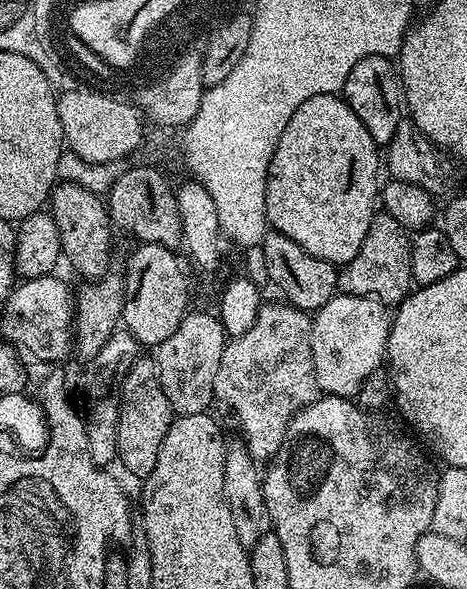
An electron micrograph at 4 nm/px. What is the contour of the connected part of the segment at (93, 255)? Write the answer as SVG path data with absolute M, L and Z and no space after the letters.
M59 182L51 191L49 212L57 224L57 232L61 232L63 258L71 261L72 268L79 270L83 280L104 278L112 269L110 250L113 231L104 199L81 188L81 184Z

